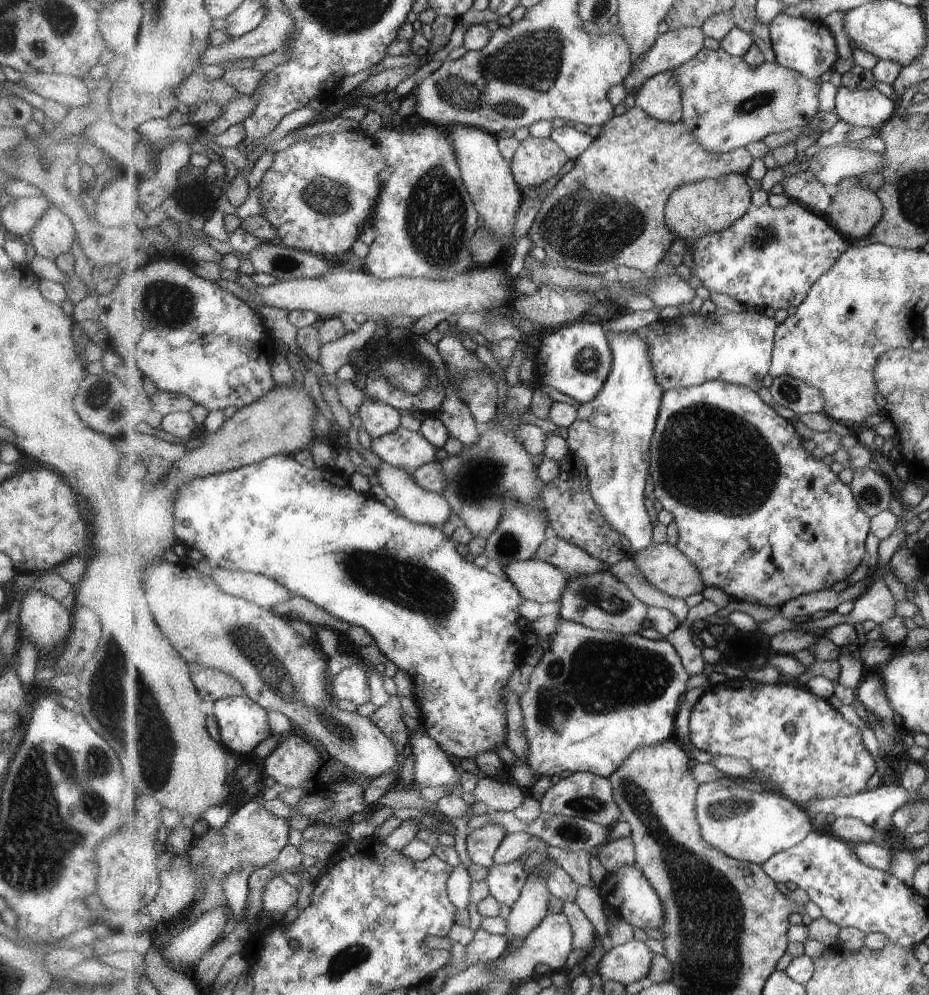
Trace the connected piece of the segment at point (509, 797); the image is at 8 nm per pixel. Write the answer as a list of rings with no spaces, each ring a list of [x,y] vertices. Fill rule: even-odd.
[[[487,776],[478,778],[472,792],[474,798],[484,802],[489,810],[514,811],[525,798],[525,789],[516,782],[502,782],[500,779],[490,780]]]

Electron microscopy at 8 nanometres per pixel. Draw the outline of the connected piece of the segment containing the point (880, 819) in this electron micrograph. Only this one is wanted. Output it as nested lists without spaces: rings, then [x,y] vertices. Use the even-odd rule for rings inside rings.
[[[881,785],[876,789],[861,791],[854,795],[838,796],[838,797],[819,797],[809,800],[804,804],[800,804],[812,817],[817,812],[823,814],[833,813],[836,817],[855,817],[865,821],[867,824],[873,825],[877,830],[887,830],[893,824],[893,813],[905,806],[911,800],[910,792],[903,786]]]

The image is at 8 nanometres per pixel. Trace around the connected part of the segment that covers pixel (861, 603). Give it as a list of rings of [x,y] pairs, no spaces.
[[[882,578],[875,581],[863,596],[860,596],[855,602],[854,607],[848,614],[839,614],[836,611],[832,614],[797,624],[802,631],[812,628],[830,628],[832,626],[846,623],[849,625],[862,623],[865,620],[872,620],[877,625],[885,624],[887,620],[891,620],[895,616],[897,610],[897,600],[891,594],[891,590],[887,588],[885,580]]]

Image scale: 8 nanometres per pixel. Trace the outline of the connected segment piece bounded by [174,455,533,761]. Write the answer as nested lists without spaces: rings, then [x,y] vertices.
[[[275,455],[266,458],[261,462],[247,465],[232,471],[194,478],[190,483],[185,483],[176,494],[174,504],[174,519],[176,542],[179,541],[179,543],[181,543],[187,549],[196,548],[203,554],[203,556],[205,556],[205,558],[210,560],[210,563],[214,567],[221,567],[230,571],[243,571],[244,573],[257,573],[277,579],[279,583],[283,583],[298,596],[310,600],[329,615],[334,616],[341,621],[347,622],[350,626],[361,627],[367,630],[367,632],[373,636],[374,643],[381,649],[381,652],[383,652],[383,654],[385,654],[385,656],[387,656],[387,658],[397,666],[399,671],[403,671],[414,682],[415,690],[413,698],[416,700],[419,706],[420,717],[422,717],[421,723],[423,724],[426,733],[430,735],[431,738],[434,738],[439,743],[439,746],[451,756],[451,760],[457,761],[475,759],[482,753],[490,753],[491,751],[495,753],[495,750],[497,750],[499,746],[507,744],[507,734],[509,734],[509,730],[507,730],[507,728],[509,728],[509,726],[507,726],[507,704],[505,704],[505,696],[501,694],[501,690],[503,690],[505,686],[509,686],[509,684],[507,684],[509,676],[511,676],[513,672],[517,671],[521,664],[524,664],[523,659],[525,656],[527,656],[527,654],[529,654],[529,648],[531,646],[531,643],[527,642],[528,634],[533,634],[533,631],[526,633],[525,631],[521,630],[521,626],[519,626],[519,618],[522,616],[521,605],[524,603],[524,596],[521,594],[520,590],[515,586],[515,583],[511,579],[505,579],[503,576],[492,573],[485,567],[480,568],[479,566],[476,566],[474,563],[472,563],[472,560],[469,557],[460,556],[459,552],[457,552],[456,542],[451,536],[444,532],[443,526],[431,526],[427,523],[418,523],[412,521],[403,513],[399,512],[399,510],[391,510],[387,504],[383,504],[383,501],[381,502],[381,500],[375,499],[372,495],[359,494],[359,492],[357,492],[354,488],[351,488],[351,482],[349,481],[349,478],[346,475],[341,474],[341,472],[337,471],[334,467],[331,469],[316,467],[309,468],[300,463],[293,455]]]

